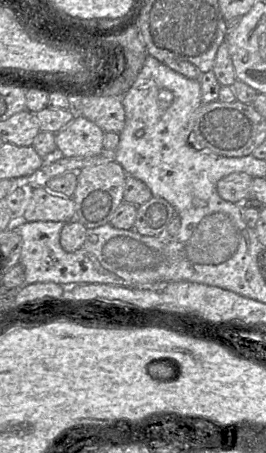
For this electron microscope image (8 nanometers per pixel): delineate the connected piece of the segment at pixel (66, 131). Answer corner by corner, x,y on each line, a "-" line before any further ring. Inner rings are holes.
82,115
55,134
57,155
64,157
100,156
104,151
104,131

